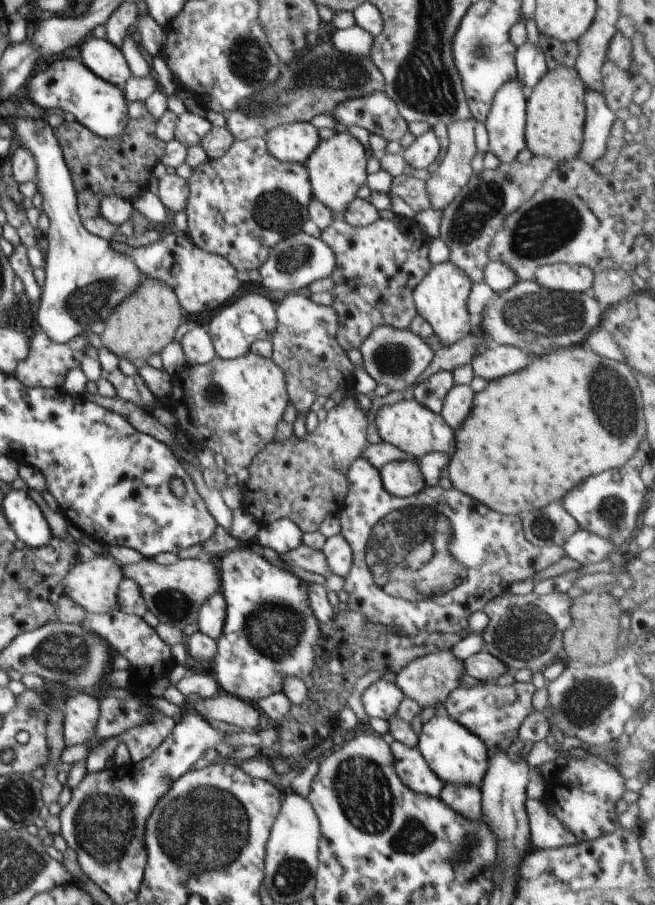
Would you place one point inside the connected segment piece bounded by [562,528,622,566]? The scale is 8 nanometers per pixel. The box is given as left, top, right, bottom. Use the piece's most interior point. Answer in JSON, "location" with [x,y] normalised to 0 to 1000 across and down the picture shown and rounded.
{"location":[896,606]}

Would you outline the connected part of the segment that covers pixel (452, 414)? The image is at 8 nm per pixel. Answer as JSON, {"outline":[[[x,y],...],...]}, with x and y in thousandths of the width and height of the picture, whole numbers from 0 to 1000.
{"outline":[[[693,425],[678,441],[675,462],[693,477],[699,475],[719,456],[725,433],[718,425]]]}

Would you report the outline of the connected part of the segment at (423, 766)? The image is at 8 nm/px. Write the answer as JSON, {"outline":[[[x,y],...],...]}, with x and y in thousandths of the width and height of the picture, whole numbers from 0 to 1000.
{"outline":[[[605,818],[594,823],[611,862],[632,875],[669,882],[679,866],[656,851],[644,832],[637,827],[626,827]]]}

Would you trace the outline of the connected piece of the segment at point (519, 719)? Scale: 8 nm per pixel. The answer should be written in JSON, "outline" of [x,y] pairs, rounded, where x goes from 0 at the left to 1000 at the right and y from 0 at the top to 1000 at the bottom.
{"outline":[[[791,752],[776,758],[759,757],[756,754],[716,760],[702,758],[684,768],[676,786],[690,796],[699,797],[699,800],[722,809],[751,831],[791,817],[794,801],[817,785],[812,768],[818,761],[812,754]]]}

